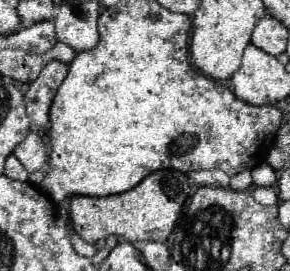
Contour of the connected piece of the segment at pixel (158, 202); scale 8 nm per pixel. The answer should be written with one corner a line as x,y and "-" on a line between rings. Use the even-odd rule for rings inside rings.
157,170
151,172
145,180
141,180
135,188
123,194
105,198
73,196
69,202
73,232
89,244
97,244
107,236
117,236
129,244
135,244
139,240
165,242
177,224
182,206
188,197
187,192
189,192
187,174
177,170

